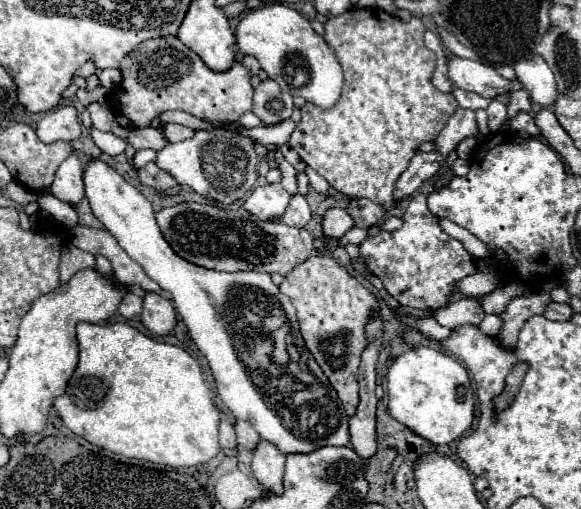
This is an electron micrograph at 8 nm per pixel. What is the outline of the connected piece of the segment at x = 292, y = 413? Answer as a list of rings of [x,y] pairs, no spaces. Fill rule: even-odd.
[[[89,162],[83,174],[85,196],[89,198],[93,214],[103,222],[103,226],[115,236],[119,246],[145,270],[145,274],[155,280],[165,292],[171,294],[177,314],[185,322],[191,340],[197,344],[199,352],[207,358],[209,368],[215,378],[215,386],[223,406],[239,420],[247,420],[259,432],[259,436],[275,444],[283,454],[309,454],[323,446],[345,446],[349,444],[349,424],[347,414],[341,410],[337,392],[331,388],[323,370],[315,364],[311,376],[315,378],[311,386],[311,410],[289,410],[289,406],[273,408],[261,390],[249,380],[245,364],[241,364],[229,332],[225,332],[225,300],[229,300],[229,288],[233,284],[245,284],[245,288],[257,288],[261,298],[273,298],[273,308],[281,308],[285,314],[293,314],[293,306],[271,282],[269,274],[261,272],[217,272],[201,268],[177,256],[169,242],[163,238],[155,212],[149,200],[129,182],[125,182],[113,168],[105,162]]]

